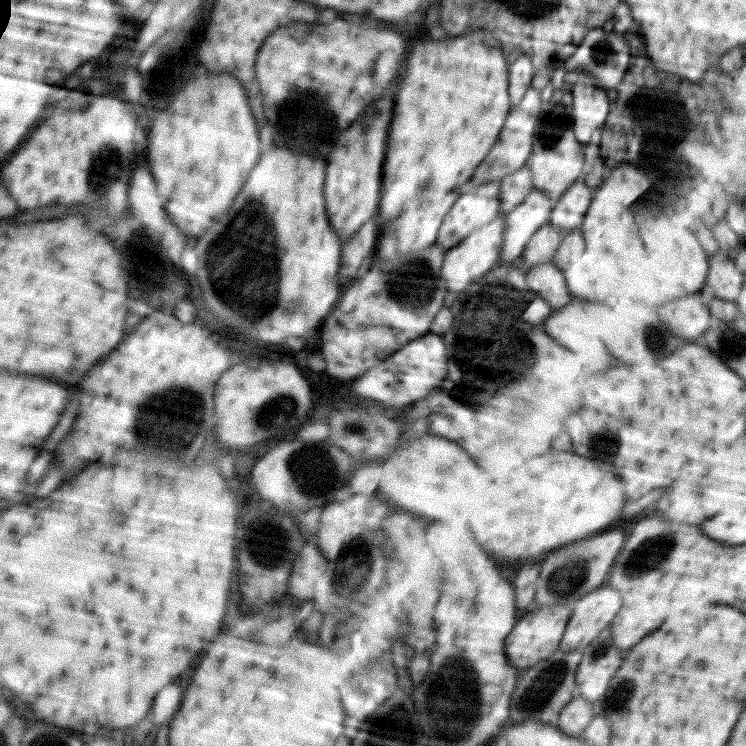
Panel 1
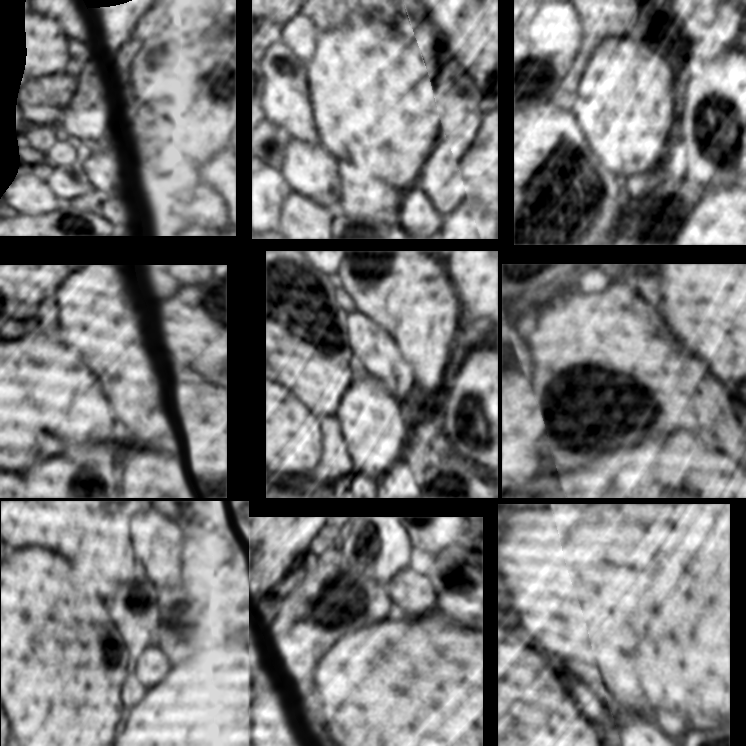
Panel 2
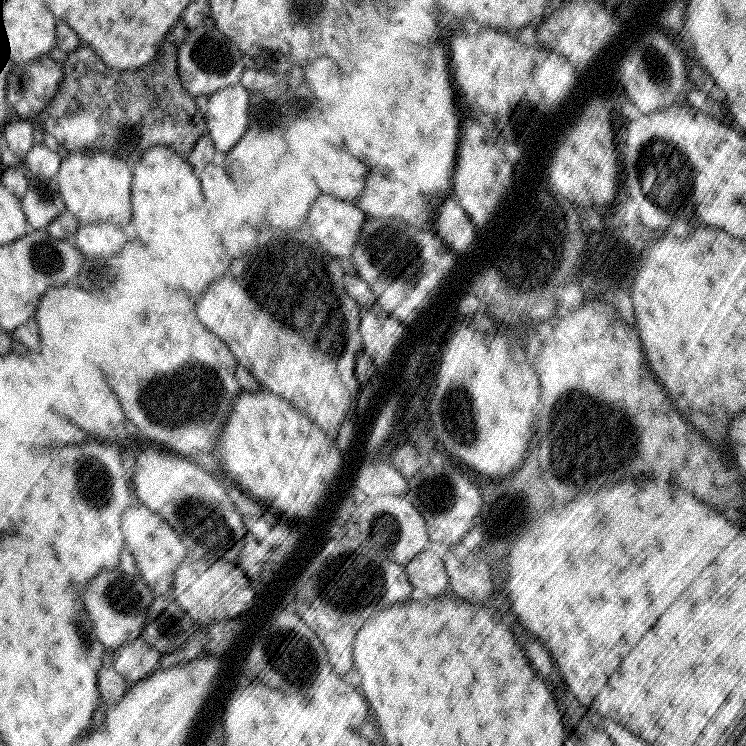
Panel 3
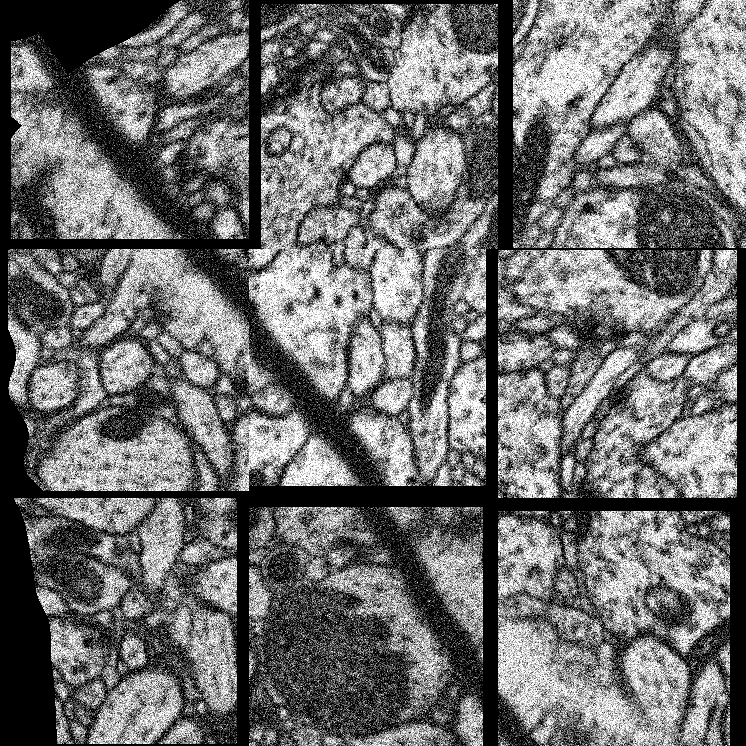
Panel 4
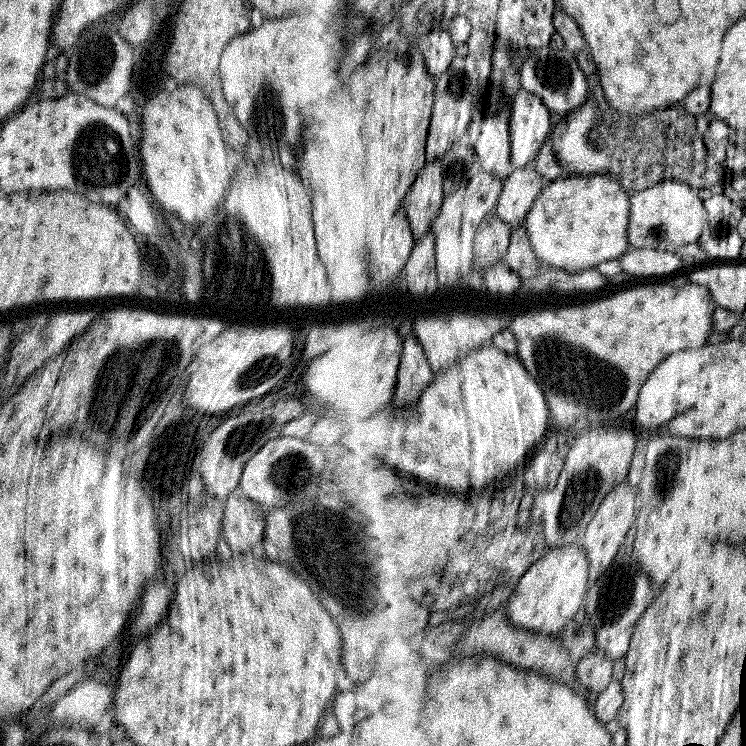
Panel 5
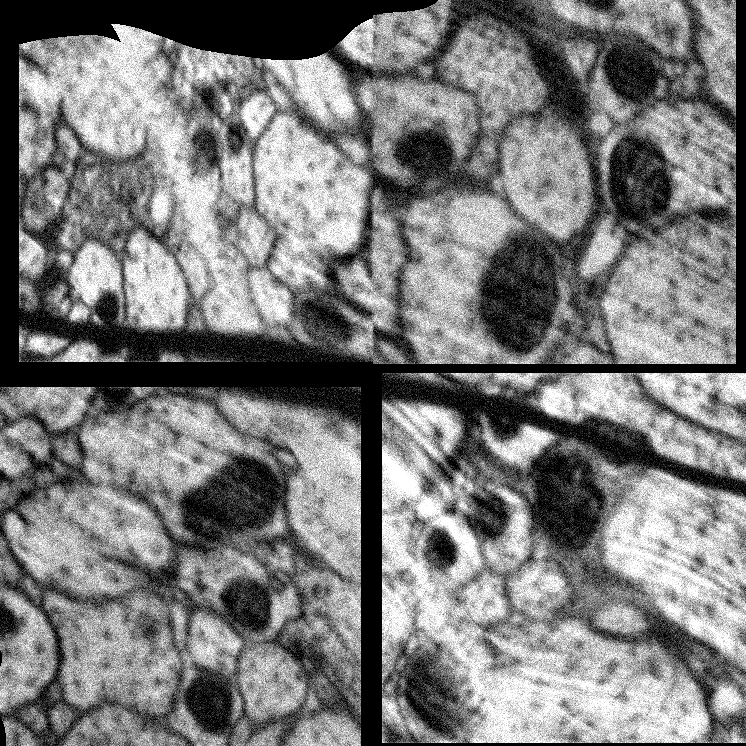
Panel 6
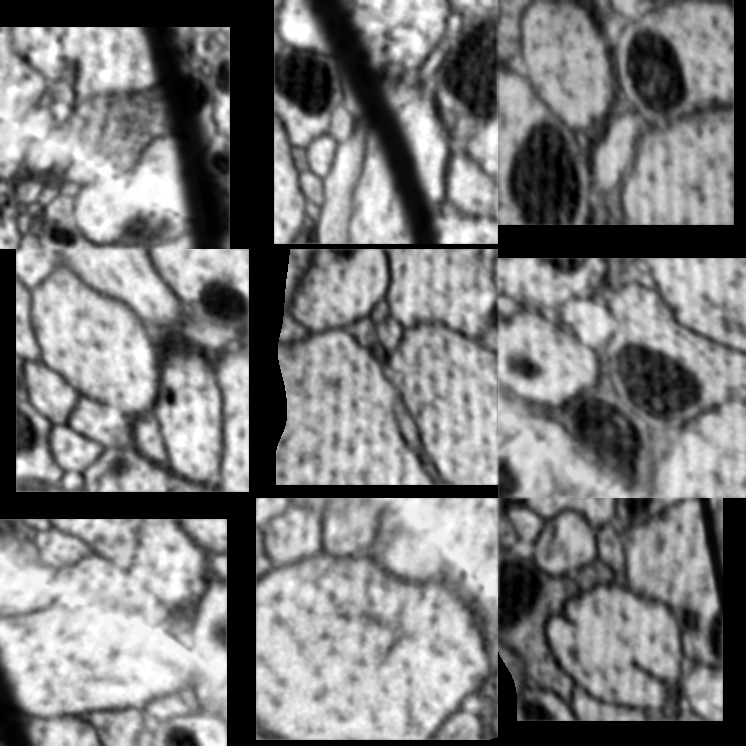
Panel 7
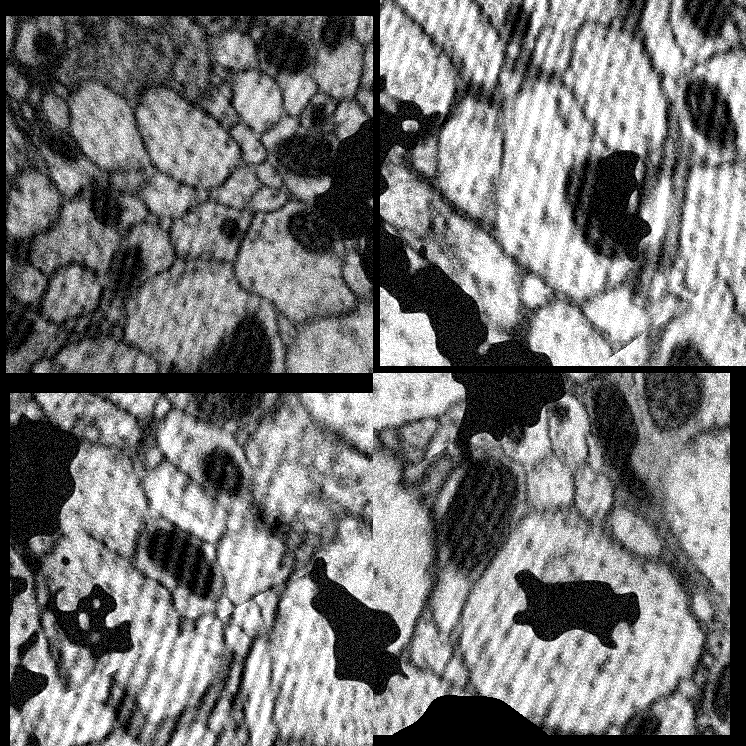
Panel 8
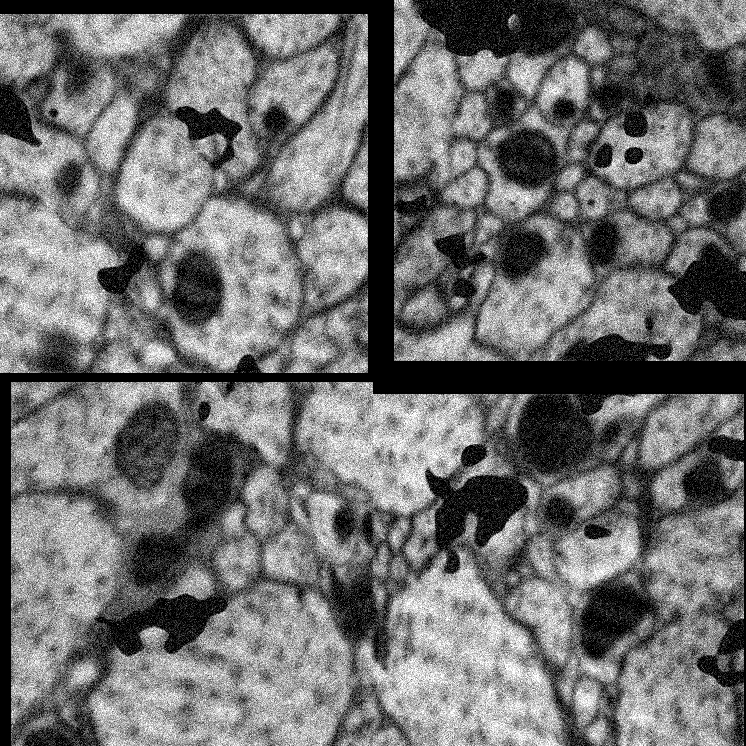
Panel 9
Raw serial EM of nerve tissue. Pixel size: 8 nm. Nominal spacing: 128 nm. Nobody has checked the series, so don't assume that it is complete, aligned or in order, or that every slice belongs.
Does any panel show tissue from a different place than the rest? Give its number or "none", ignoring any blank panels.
4

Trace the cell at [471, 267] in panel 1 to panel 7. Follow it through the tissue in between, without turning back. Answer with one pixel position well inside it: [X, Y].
[75, 452]

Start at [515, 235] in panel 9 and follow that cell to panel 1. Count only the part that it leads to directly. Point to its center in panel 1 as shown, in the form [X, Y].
[514, 379]

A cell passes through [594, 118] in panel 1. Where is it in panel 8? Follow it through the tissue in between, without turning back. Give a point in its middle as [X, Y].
[257, 102]

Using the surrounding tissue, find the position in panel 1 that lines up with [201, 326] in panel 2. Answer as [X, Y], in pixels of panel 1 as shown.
[548, 373]

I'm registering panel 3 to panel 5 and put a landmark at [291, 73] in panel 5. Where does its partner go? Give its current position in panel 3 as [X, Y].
[495, 84]

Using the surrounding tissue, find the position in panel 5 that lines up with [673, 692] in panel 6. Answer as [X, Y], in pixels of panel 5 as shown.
[138, 677]

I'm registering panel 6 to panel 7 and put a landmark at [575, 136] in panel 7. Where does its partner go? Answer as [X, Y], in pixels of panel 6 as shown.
[558, 251]

